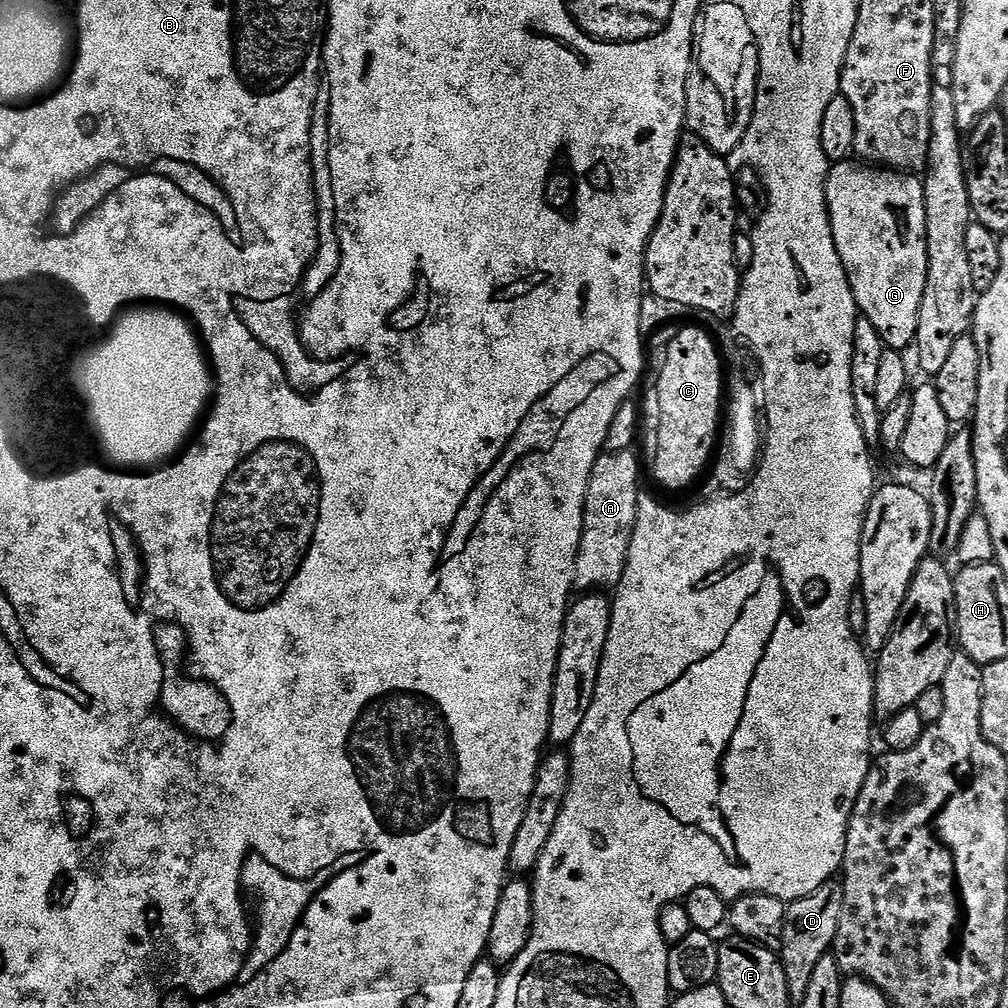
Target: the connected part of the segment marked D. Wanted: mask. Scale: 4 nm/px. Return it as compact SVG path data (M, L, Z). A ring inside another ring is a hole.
M829 878L820 883L818 890L800 896L786 907L786 918L782 926L782 946L778 955L788 983L788 999L793 1005L803 1005L806 989L818 962L829 955L832 943L838 934L838 922L842 918L844 886L839 879Z

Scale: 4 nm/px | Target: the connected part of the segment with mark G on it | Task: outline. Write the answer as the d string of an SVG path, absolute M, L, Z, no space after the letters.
M849 158L829 167L824 193L834 246L842 258L859 315L874 322L887 347L911 349L928 273L923 179Z

